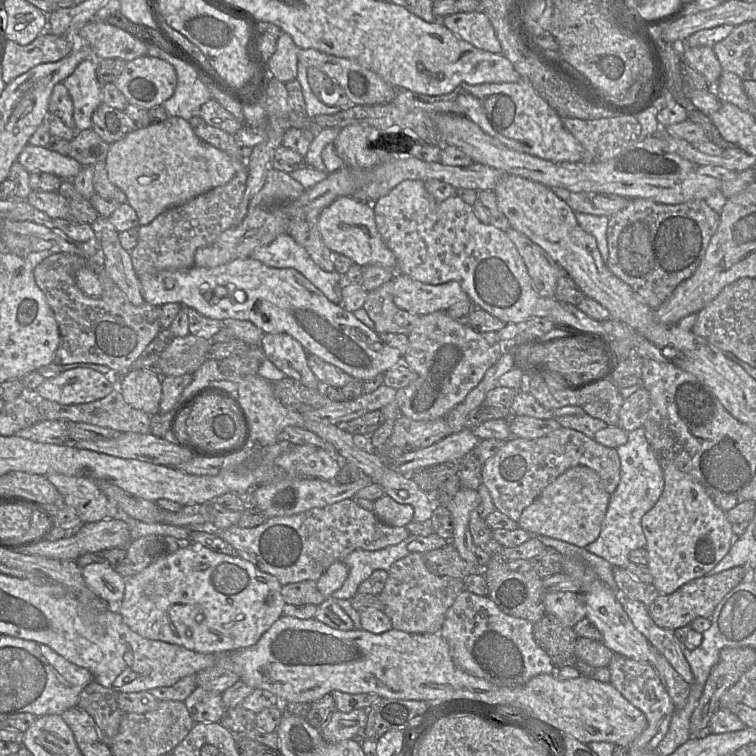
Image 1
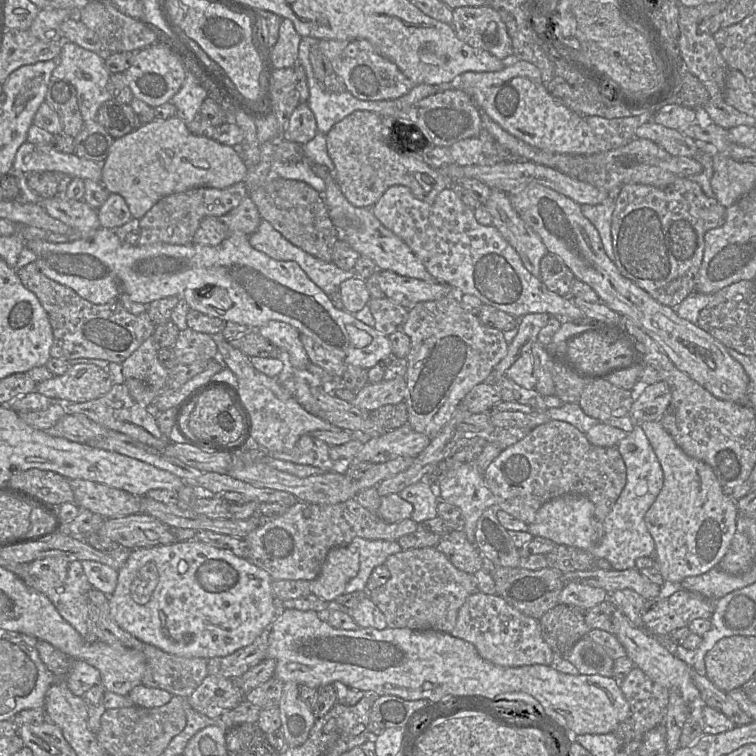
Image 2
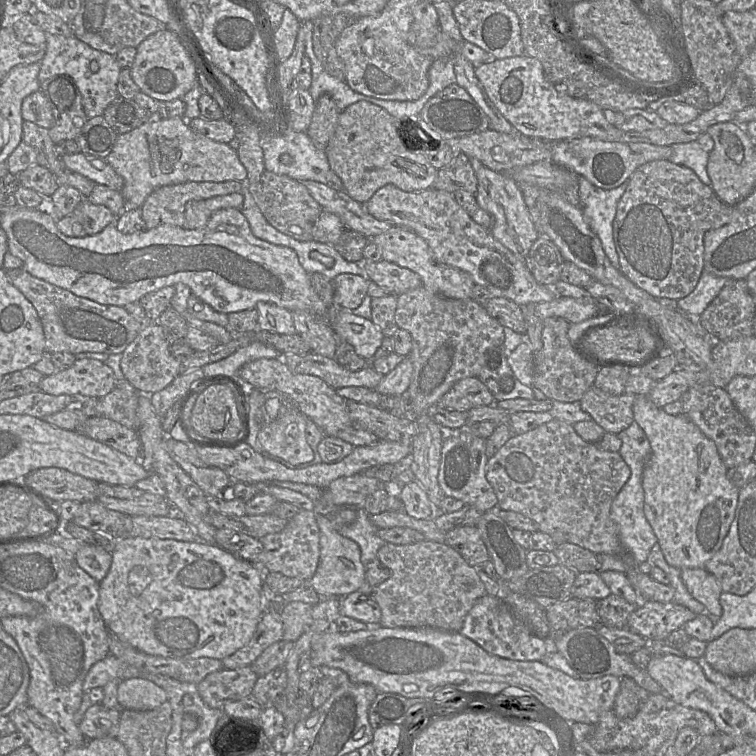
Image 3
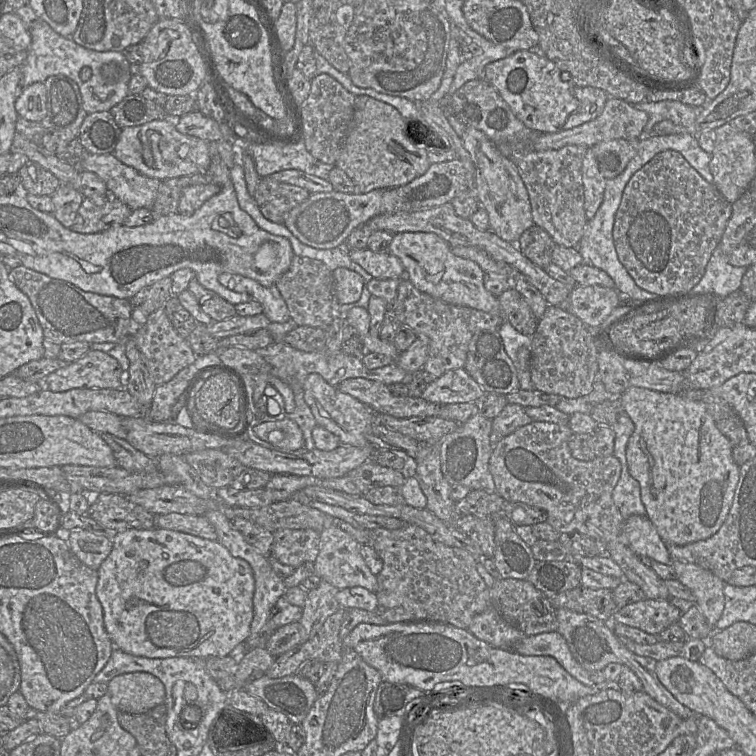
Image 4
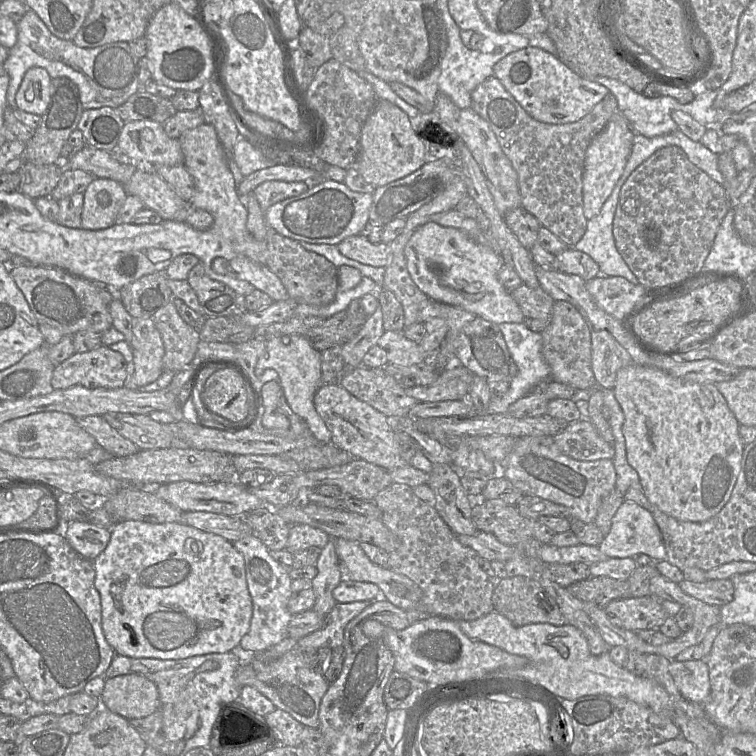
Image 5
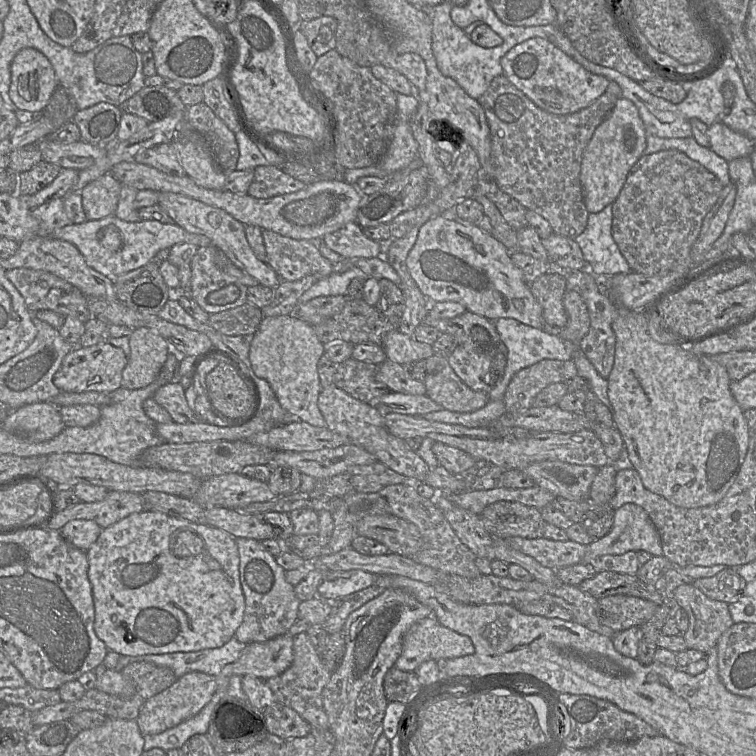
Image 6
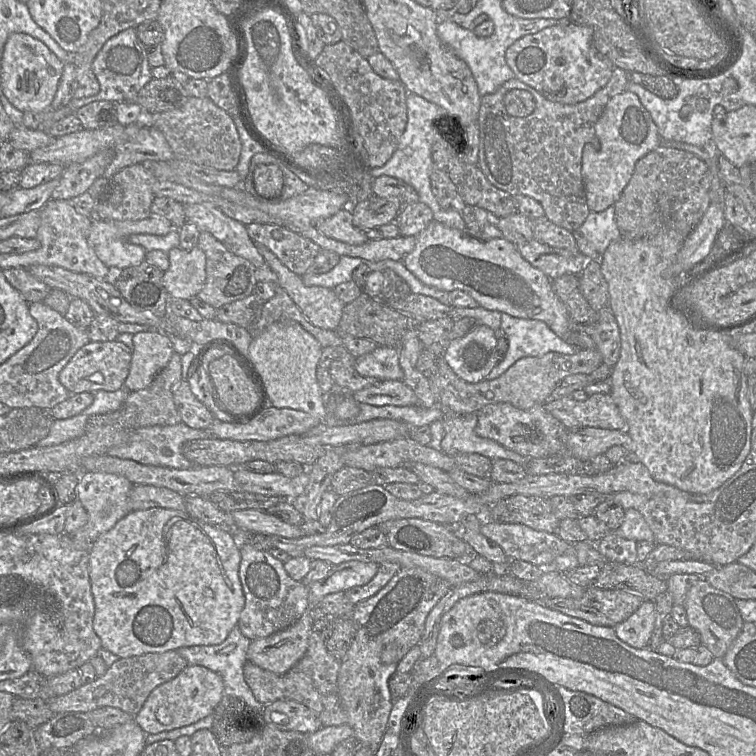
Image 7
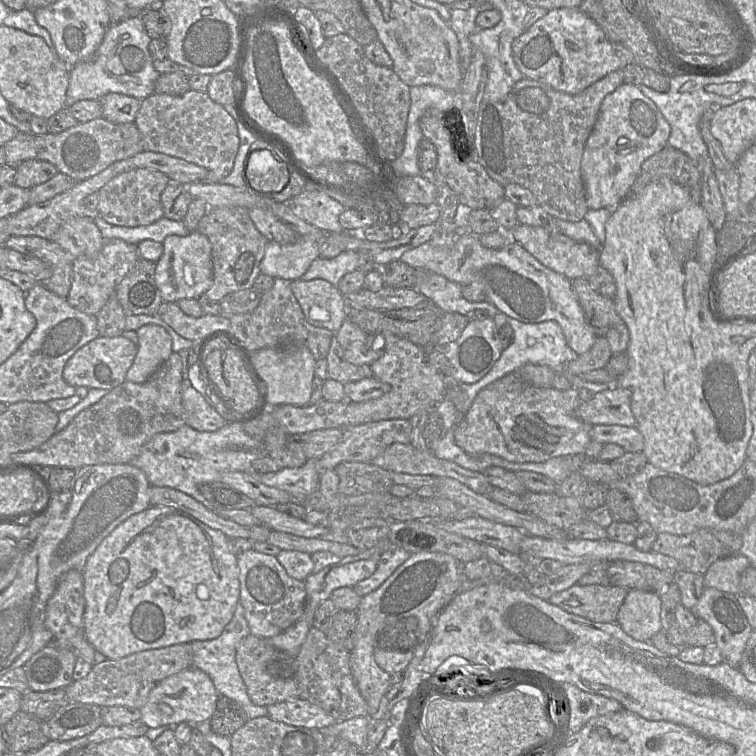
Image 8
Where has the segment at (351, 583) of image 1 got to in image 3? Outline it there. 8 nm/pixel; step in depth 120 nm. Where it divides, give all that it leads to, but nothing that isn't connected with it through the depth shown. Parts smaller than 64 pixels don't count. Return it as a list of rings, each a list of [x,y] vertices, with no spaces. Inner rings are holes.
[[[362,507],[355,508],[357,509],[355,521],[337,529],[342,536],[353,540],[359,545],[361,562],[366,566],[377,557],[378,550],[387,542],[378,536],[377,530],[379,528],[369,520],[369,514]]]

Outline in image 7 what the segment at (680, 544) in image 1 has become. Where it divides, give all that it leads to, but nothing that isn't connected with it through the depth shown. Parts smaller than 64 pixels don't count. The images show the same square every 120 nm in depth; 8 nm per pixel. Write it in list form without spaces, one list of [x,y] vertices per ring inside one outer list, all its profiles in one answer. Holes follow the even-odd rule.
[[[664,228],[655,236],[643,240],[630,241],[620,238],[612,242],[600,257],[601,271],[608,285],[609,308],[617,321],[621,339],[620,356],[612,368],[608,382],[611,385],[612,399],[627,422],[626,432],[635,445],[634,456],[629,455],[628,458],[634,458],[643,463],[651,476],[658,482],[675,486],[686,492],[706,494],[716,490],[731,478],[741,468],[743,461],[750,453],[754,411],[748,399],[748,376],[744,372],[746,357],[731,346],[731,333],[695,330],[669,305],[670,290],[677,281],[672,278],[671,266],[675,262],[685,238],[686,236],[673,228]]]

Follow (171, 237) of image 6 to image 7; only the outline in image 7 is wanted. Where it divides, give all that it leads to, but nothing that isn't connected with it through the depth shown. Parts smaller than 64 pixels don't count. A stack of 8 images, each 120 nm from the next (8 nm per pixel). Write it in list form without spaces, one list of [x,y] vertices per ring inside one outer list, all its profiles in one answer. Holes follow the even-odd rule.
[[[151,215],[149,218],[138,221],[101,220],[92,218],[87,241],[105,266],[111,271],[120,271],[131,266],[137,266],[145,260],[146,250],[142,246],[129,243],[128,237],[130,235],[151,234],[164,236],[174,229],[176,229],[176,227],[169,220],[156,215]]]

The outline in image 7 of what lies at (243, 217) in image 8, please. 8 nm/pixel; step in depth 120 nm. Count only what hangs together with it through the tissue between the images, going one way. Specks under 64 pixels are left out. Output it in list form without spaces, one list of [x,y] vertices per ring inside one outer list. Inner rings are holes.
[[[200,232],[198,245],[206,256],[206,280],[198,297],[203,302],[219,309],[223,305],[248,297],[257,283],[256,267],[240,256],[229,251],[220,241],[208,232]]]

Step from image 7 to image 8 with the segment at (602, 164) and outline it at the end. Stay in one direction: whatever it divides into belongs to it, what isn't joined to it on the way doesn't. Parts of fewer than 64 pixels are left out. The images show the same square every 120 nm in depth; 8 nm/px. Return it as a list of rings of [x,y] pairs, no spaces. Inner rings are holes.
[[[622,83],[606,95],[581,159],[588,210],[613,208],[620,204],[630,194],[643,162],[668,145],[670,132],[668,121],[638,86]]]

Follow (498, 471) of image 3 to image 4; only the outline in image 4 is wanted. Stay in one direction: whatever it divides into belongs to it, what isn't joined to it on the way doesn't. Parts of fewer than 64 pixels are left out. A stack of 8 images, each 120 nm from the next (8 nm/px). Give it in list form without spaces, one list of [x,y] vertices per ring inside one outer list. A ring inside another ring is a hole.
[[[532,421],[495,442],[489,470],[496,492],[507,502],[523,502],[546,511],[547,522],[559,533],[579,532],[601,540],[606,554],[623,571],[624,579],[635,583],[647,599],[669,600],[665,581],[620,541],[622,518],[612,493],[621,475],[620,461],[612,454],[589,461],[574,458],[569,448],[573,435],[569,424]]]

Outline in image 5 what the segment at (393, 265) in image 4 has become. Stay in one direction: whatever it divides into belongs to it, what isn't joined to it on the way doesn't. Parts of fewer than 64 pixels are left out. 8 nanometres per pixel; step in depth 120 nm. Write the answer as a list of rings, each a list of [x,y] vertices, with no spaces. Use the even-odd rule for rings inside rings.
[[[361,235],[349,236],[337,244],[338,250],[350,259],[374,267],[386,267],[389,262],[388,244],[371,243]]]

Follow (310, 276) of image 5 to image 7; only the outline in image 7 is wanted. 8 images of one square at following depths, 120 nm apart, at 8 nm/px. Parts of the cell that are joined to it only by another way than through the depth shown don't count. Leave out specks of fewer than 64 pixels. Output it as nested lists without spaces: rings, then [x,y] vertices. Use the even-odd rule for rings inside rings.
[[[249,224],[249,236],[267,246],[292,272],[304,276],[322,248],[297,233],[275,224]]]

